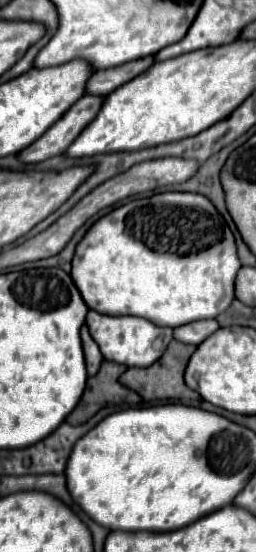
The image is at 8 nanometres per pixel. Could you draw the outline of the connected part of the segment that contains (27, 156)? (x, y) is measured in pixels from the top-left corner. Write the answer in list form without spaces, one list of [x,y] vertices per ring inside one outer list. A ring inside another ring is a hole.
[[[84,95],[78,99],[64,115],[58,119],[38,141],[26,147],[20,153],[22,163],[40,163],[54,155],[60,155],[70,147],[70,143],[82,133],[82,129],[98,115],[106,97],[98,99],[96,95]]]

